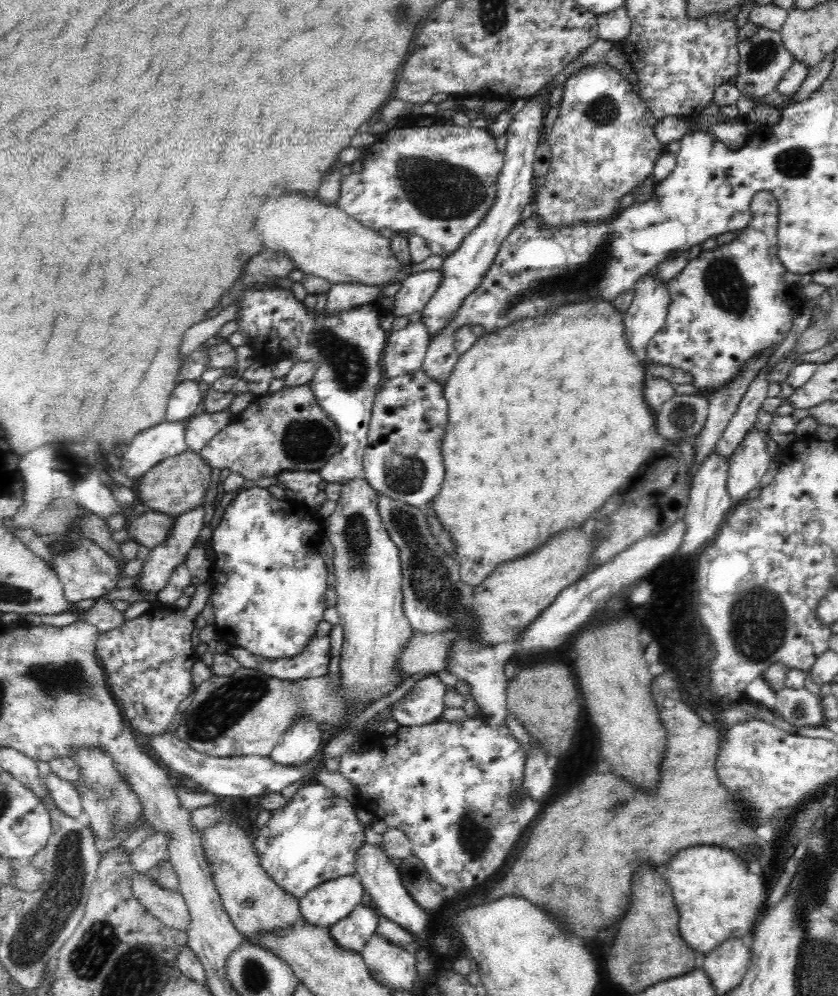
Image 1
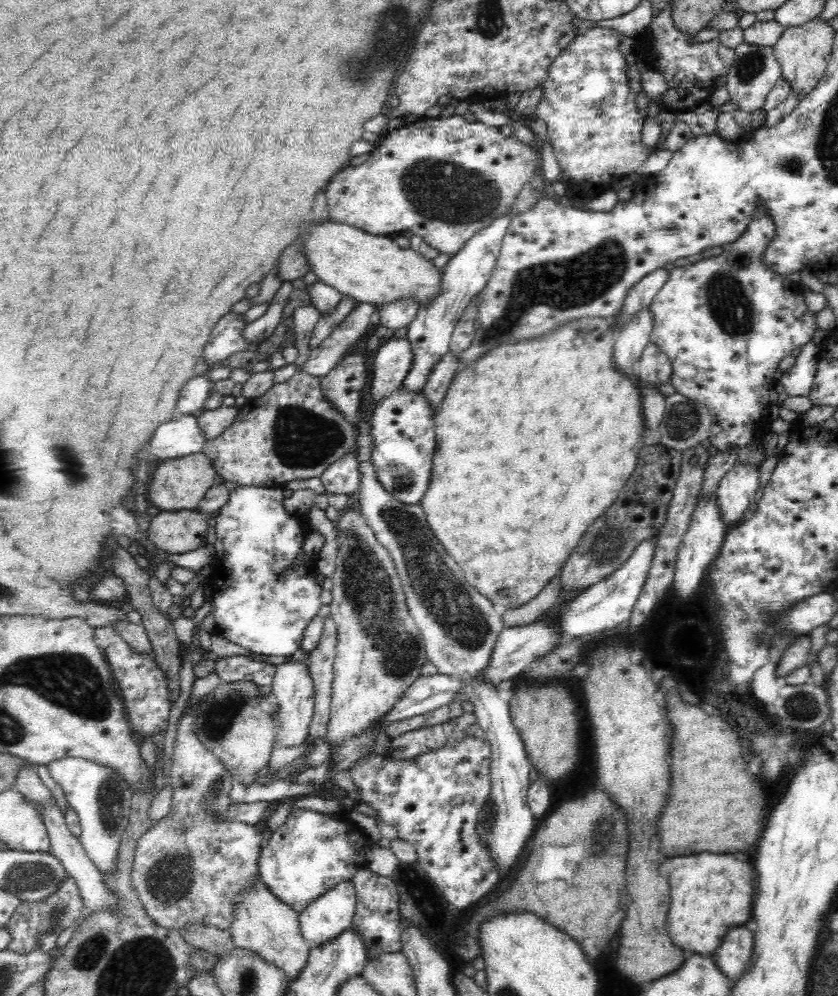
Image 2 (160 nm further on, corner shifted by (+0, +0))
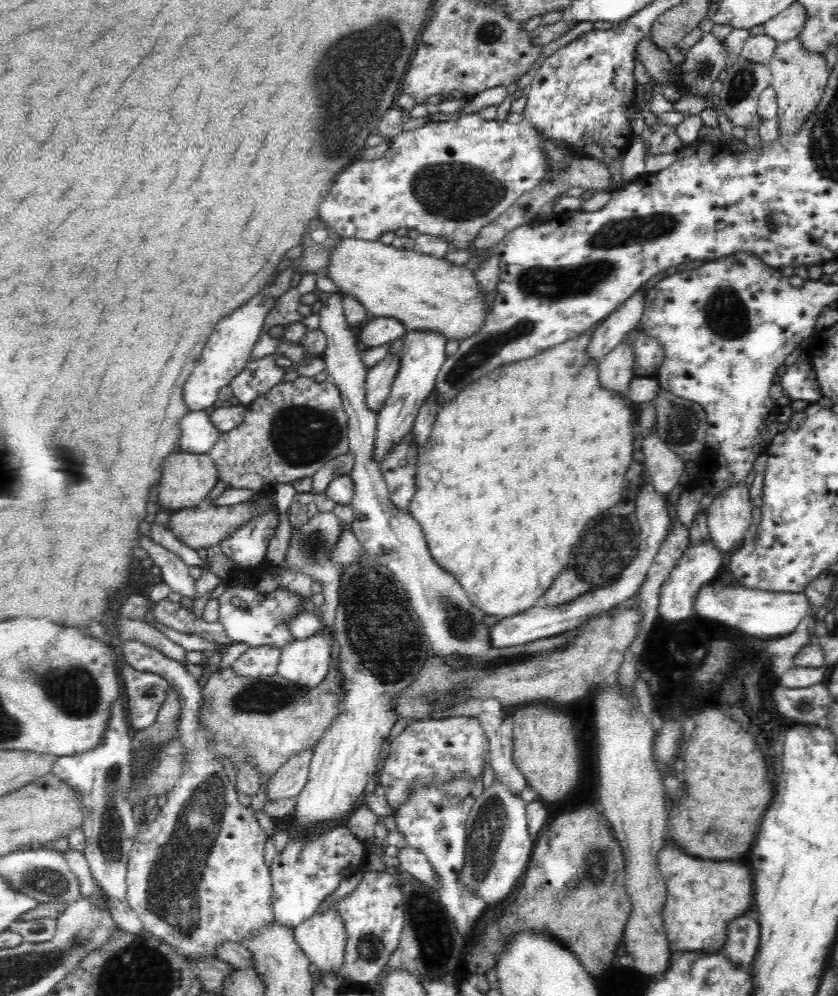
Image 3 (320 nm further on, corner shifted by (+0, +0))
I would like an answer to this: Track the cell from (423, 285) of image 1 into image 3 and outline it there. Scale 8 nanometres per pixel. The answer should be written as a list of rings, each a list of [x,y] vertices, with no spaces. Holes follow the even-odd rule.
[[[369,317],[357,332],[361,348],[374,348],[392,342],[400,334],[405,334],[404,325],[388,317]]]

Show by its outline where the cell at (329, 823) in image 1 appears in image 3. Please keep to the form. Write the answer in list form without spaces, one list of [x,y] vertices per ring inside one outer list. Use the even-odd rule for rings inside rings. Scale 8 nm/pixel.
[[[343,824],[332,825],[331,829],[321,833],[318,829],[301,837],[292,836],[288,841],[284,851],[276,853],[274,863],[269,870],[271,881],[273,882],[273,912],[275,922],[280,923],[288,929],[294,930],[299,924],[302,924],[307,918],[314,916],[322,900],[330,893],[335,892],[340,882],[346,877],[351,877],[366,866],[366,854],[368,848],[360,842],[360,839]]]

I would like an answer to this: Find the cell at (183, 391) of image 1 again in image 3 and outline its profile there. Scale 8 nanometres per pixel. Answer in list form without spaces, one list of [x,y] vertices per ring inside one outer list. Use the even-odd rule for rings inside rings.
[[[256,294],[246,302],[246,306],[240,306],[238,310],[234,310],[230,316],[226,316],[216,324],[216,330],[212,330],[212,336],[206,342],[202,356],[198,358],[198,364],[184,383],[184,400],[190,411],[211,411],[212,405],[218,399],[220,389],[229,385],[232,379],[235,379],[252,361],[250,359],[252,348],[258,342],[260,332],[264,328],[264,320],[274,308],[275,302],[276,298]]]

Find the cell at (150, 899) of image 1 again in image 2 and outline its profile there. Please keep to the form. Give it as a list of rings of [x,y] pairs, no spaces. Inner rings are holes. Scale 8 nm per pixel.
[[[195,924],[182,929],[181,935],[188,944],[212,953],[218,958],[227,955],[237,947],[230,930],[218,930],[211,926]]]

